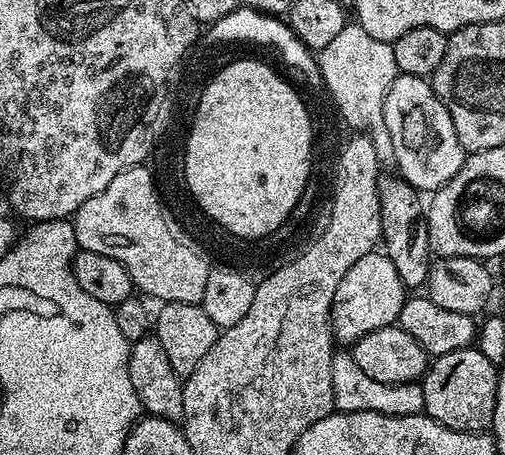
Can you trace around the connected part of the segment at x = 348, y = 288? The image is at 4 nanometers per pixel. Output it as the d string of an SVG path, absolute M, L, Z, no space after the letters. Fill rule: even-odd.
M381 250L367 253L355 262L355 266L351 266L351 270L347 270L347 274L343 274L343 282L339 282L339 290L335 290L333 309L329 315L334 337L345 343L342 345L349 346L354 340L363 338L363 334L371 334L371 330L396 325L406 299L406 286L395 271L391 258Z

